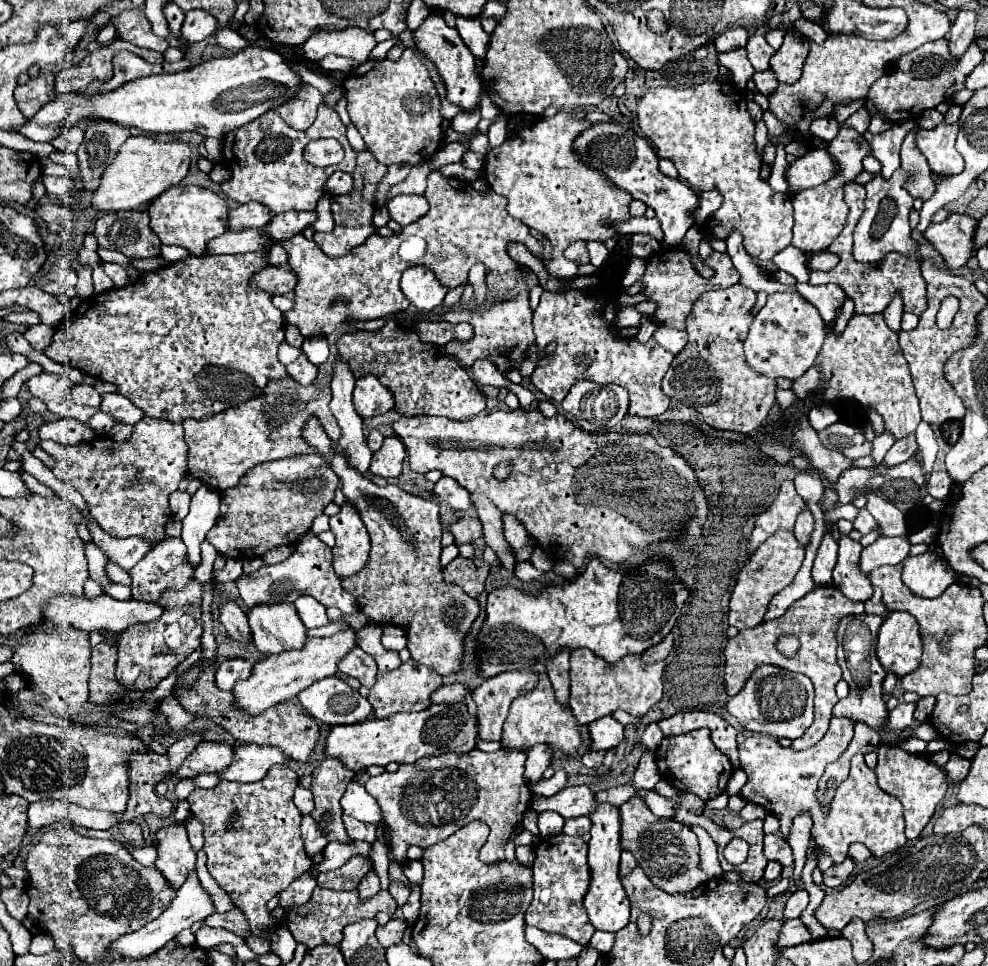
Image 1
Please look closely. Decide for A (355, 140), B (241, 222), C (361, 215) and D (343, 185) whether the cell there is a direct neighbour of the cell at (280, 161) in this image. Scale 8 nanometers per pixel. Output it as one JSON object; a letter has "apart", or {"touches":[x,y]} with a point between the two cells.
{"A":{"touches":[349,141]},"B":{"touches":[259,203]},"C":{"touches":[356,163]},"D":{"touches":[334,172]}}

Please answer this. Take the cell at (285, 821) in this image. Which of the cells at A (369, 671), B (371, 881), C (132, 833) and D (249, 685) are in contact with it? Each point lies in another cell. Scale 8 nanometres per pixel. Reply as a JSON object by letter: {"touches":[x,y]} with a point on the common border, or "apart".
{"A":"apart","B":"apart","C":"apart","D":"apart"}

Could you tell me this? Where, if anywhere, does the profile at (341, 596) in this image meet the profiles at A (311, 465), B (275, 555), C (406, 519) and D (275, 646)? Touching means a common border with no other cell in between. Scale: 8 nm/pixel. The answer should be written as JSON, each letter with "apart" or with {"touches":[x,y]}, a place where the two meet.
{"A":{"touches":[302,536]},"B":{"touches":[283,560]},"C":{"touches":[349,594]},"D":{"touches":[269,603]}}

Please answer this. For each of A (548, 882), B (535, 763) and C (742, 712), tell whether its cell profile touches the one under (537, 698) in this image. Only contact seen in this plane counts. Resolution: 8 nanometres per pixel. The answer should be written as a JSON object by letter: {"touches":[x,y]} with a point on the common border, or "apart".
{"A":"apart","B":{"touches":[542,743]},"C":"apart"}

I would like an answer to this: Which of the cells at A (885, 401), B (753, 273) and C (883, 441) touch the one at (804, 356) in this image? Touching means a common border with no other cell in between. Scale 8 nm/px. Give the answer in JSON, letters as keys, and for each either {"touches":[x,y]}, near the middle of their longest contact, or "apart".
{"A":{"touches":[820,350]},"B":{"touches":[782,292]},"C":"apart"}

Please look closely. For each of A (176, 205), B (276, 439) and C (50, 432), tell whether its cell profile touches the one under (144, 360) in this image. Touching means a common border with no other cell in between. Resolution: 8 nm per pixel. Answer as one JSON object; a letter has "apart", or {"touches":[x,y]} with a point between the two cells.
{"A":{"touches":[197,256]},"B":{"touches":[234,405]},"C":"apart"}

